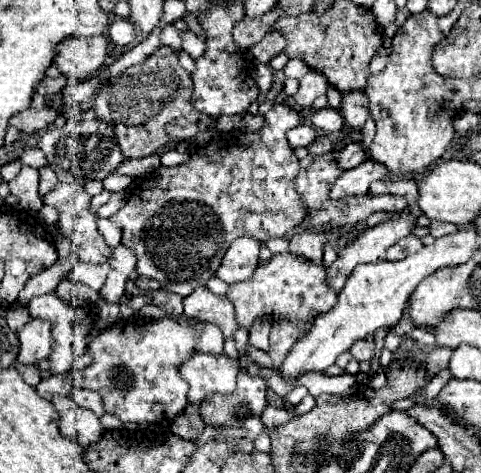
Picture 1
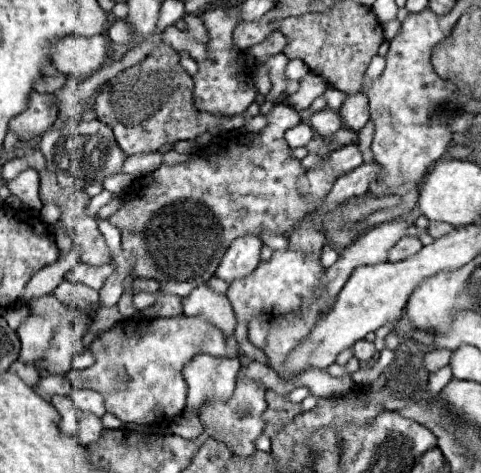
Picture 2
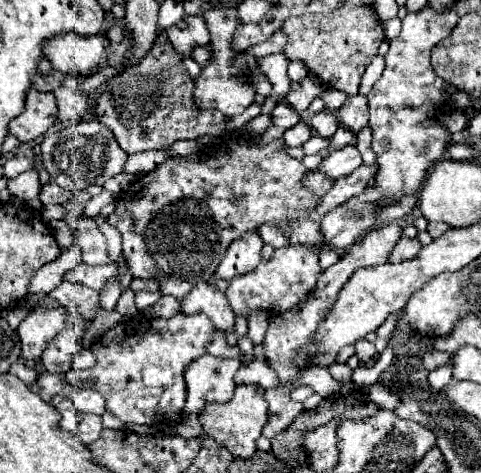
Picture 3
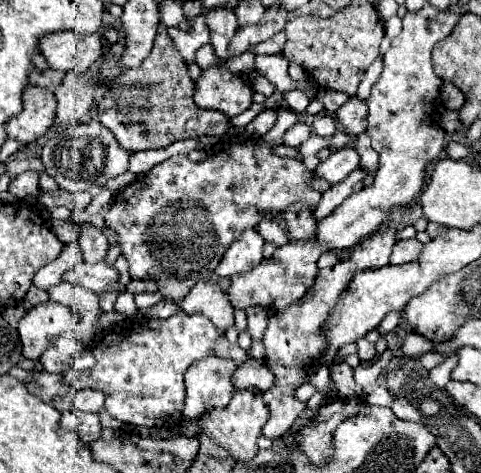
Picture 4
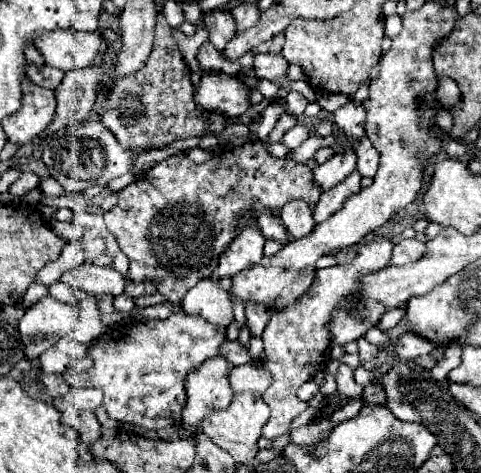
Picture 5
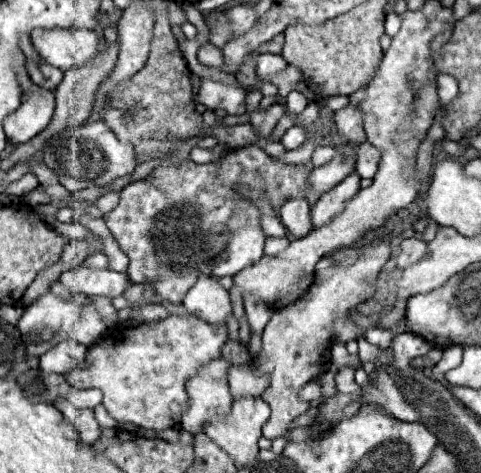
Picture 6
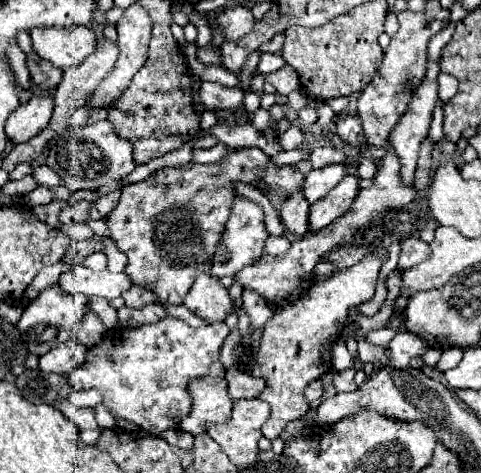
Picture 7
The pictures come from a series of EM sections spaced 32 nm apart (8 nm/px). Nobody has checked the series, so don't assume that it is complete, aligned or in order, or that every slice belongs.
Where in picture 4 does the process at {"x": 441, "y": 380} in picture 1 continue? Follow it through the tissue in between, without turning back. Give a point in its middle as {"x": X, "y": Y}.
{"x": 440, "y": 376}

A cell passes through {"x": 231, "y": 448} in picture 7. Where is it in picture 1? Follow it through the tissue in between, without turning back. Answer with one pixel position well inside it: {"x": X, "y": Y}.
{"x": 243, "y": 409}

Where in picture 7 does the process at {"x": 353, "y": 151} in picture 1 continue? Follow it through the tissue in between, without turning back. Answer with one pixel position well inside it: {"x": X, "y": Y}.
{"x": 319, "y": 182}

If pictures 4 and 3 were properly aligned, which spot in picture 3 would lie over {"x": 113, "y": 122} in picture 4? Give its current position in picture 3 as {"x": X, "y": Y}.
{"x": 113, "y": 122}

